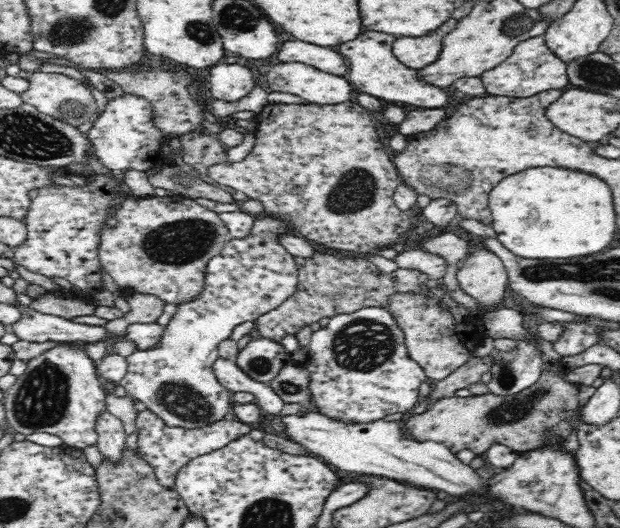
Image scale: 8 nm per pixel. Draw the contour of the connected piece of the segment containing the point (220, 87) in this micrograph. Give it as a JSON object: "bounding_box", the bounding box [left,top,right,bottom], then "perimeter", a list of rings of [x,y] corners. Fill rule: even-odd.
{"bounding_box":[210,62,256,102],"perimeter":[[[220,62],[210,68],[210,94],[216,100],[237,102],[256,85],[251,70],[240,64]]]}

